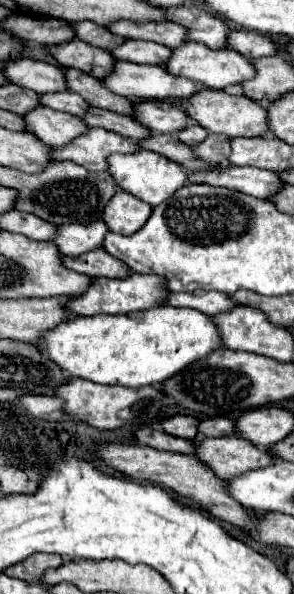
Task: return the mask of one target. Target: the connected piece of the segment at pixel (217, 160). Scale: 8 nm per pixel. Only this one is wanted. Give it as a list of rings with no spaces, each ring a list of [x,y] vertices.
[[[208,134],[208,138],[200,142],[200,146],[196,146],[194,150],[196,150],[196,156],[214,164],[226,164],[232,152],[230,138],[226,138],[224,134]]]

